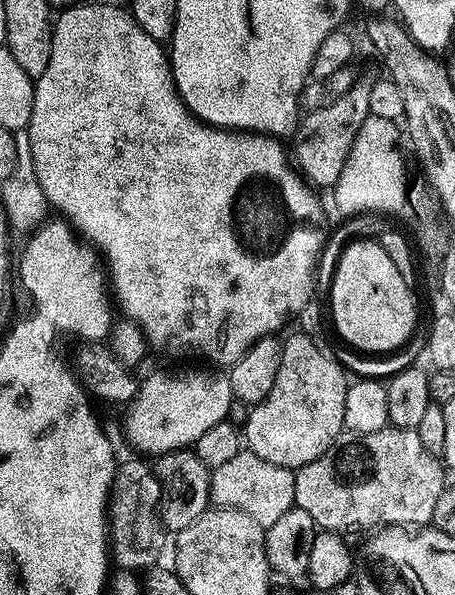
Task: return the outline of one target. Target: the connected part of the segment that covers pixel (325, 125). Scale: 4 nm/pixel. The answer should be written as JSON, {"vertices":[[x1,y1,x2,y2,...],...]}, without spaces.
{"vertices":[[365,82,360,84,350,88,341,96,330,99,329,103,319,110,308,113,292,133,292,163,295,165,296,171,310,185,326,184,326,186,332,186,337,183,339,174,347,162,347,154,351,154,355,134,359,134,359,126,363,126,365,119,370,116,369,84]]}

